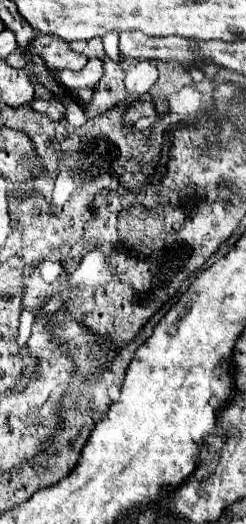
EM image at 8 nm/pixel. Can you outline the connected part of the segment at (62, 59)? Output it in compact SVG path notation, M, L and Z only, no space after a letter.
M38 35L30 41L28 55L38 55L42 57L44 65L52 71L52 75L58 75L62 69L70 71L80 71L86 65L86 57L80 53L74 53L68 43L60 41L60 37L48 37L48 35Z

